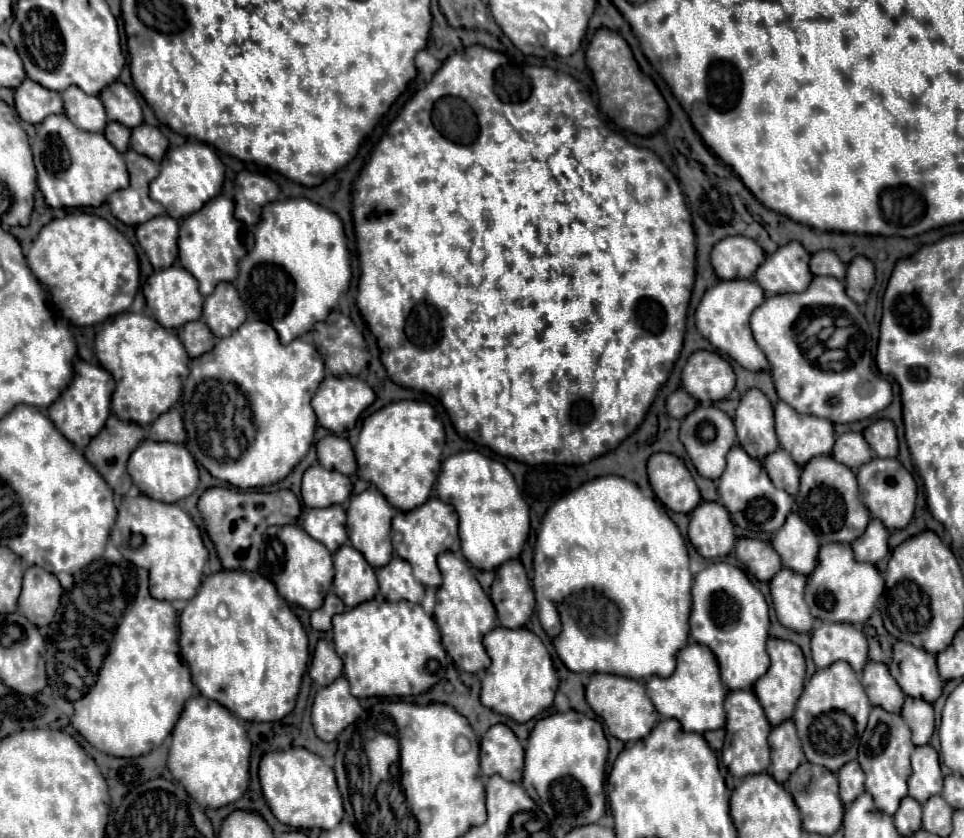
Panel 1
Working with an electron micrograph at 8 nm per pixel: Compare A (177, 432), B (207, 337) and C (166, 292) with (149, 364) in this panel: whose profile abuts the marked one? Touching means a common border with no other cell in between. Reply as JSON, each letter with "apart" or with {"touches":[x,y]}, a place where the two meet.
{"A":{"touches":[160,415]},"B":{"touches":[182,344]},"C":{"touches":[159,322]}}

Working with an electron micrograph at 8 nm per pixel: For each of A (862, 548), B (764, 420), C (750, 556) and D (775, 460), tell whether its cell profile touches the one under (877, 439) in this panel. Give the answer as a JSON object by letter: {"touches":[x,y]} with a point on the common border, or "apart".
{"A":"apart","B":"apart","C":"apart","D":"apart"}

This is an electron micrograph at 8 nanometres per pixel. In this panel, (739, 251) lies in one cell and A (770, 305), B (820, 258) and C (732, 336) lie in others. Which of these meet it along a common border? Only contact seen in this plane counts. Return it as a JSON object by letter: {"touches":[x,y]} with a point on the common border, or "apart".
{"A":"apart","B":"apart","C":{"touches":[737,278]}}

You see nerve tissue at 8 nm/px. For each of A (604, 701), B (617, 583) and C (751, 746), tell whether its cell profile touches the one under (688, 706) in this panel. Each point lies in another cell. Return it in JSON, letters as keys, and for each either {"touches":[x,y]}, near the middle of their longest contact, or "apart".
{"A":{"touches":[651,700]},"B":{"touches":[674,665]},"C":{"touches":[724,708]}}

